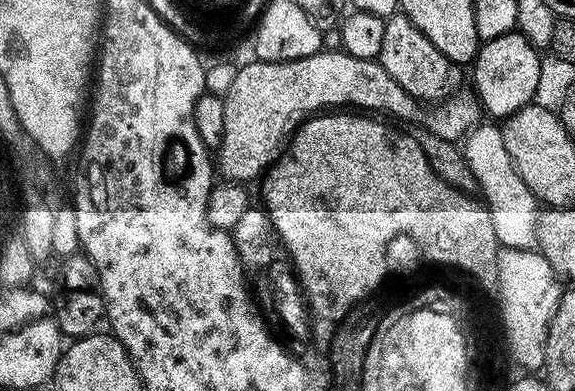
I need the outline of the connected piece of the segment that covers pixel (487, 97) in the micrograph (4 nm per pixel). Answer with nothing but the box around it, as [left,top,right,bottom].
[473,30,541,118]

